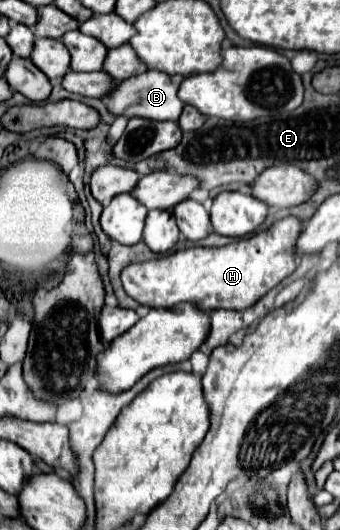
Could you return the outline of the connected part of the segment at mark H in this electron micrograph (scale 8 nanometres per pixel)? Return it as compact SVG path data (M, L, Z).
M285 217L253 237L223 247L189 247L155 261L129 265L121 273L121 281L127 295L145 307L169 309L189 301L205 311L247 309L295 271L301 229L301 219Z

